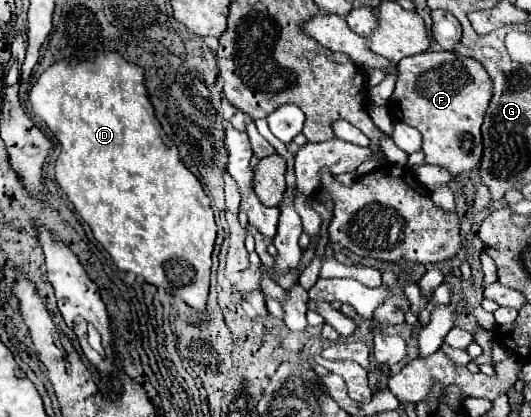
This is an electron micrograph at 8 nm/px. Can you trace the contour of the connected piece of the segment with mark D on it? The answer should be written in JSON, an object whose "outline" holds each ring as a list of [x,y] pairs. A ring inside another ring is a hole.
{"outline":[[[104,51],[98,53],[94,59],[84,59],[78,61],[76,65],[70,65],[68,61],[60,59],[56,61],[52,67],[48,67],[40,79],[36,81],[36,85],[30,91],[30,109],[32,115],[38,117],[40,121],[46,123],[46,127],[50,129],[50,133],[58,139],[60,143],[60,155],[54,161],[54,173],[56,173],[56,183],[60,185],[60,189],[66,193],[68,201],[76,207],[76,211],[80,213],[80,217],[90,225],[92,235],[102,243],[102,247],[110,253],[110,257],[114,259],[114,263],[118,265],[118,269],[122,271],[132,271],[140,277],[144,277],[146,283],[152,283],[156,287],[164,287],[168,289],[168,293],[178,295],[182,301],[186,301],[190,307],[204,311],[206,307],[206,299],[208,299],[208,283],[210,283],[210,255],[214,249],[214,239],[216,239],[216,223],[214,223],[214,213],[210,209],[210,199],[202,189],[202,183],[184,167],[184,163],[180,161],[178,155],[178,147],[168,139],[168,135],[164,133],[162,125],[158,123],[152,103],[148,99],[148,91],[144,85],[144,69],[126,61],[120,53],[116,51]]]}

